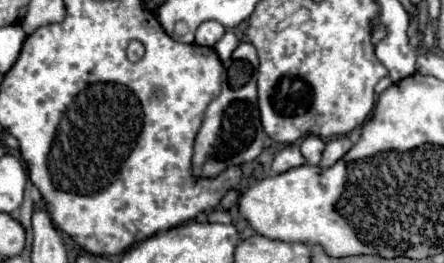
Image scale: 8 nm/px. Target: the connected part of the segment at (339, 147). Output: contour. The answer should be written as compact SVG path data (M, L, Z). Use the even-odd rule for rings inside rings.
M336 137L336 139L330 139L326 143L326 149L322 153L322 159L320 159L320 167L332 167L338 159L342 159L346 155L346 151L352 147L350 139L348 137Z

